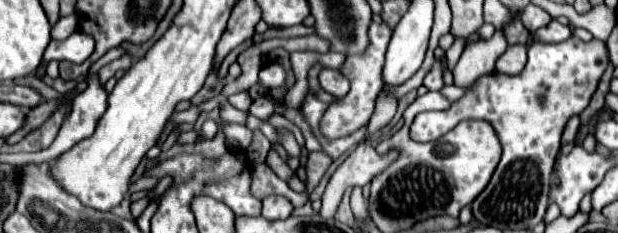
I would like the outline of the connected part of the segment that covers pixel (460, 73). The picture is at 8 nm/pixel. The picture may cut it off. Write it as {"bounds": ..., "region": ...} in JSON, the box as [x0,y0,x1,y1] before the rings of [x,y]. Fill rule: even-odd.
{"bounds":[453,31,505,87],"region":[[[497,31],[489,41],[465,41],[465,49],[461,53],[459,63],[453,69],[455,75],[455,85],[469,87],[473,85],[479,77],[491,73],[495,69],[495,61],[505,53],[505,37]]]}

